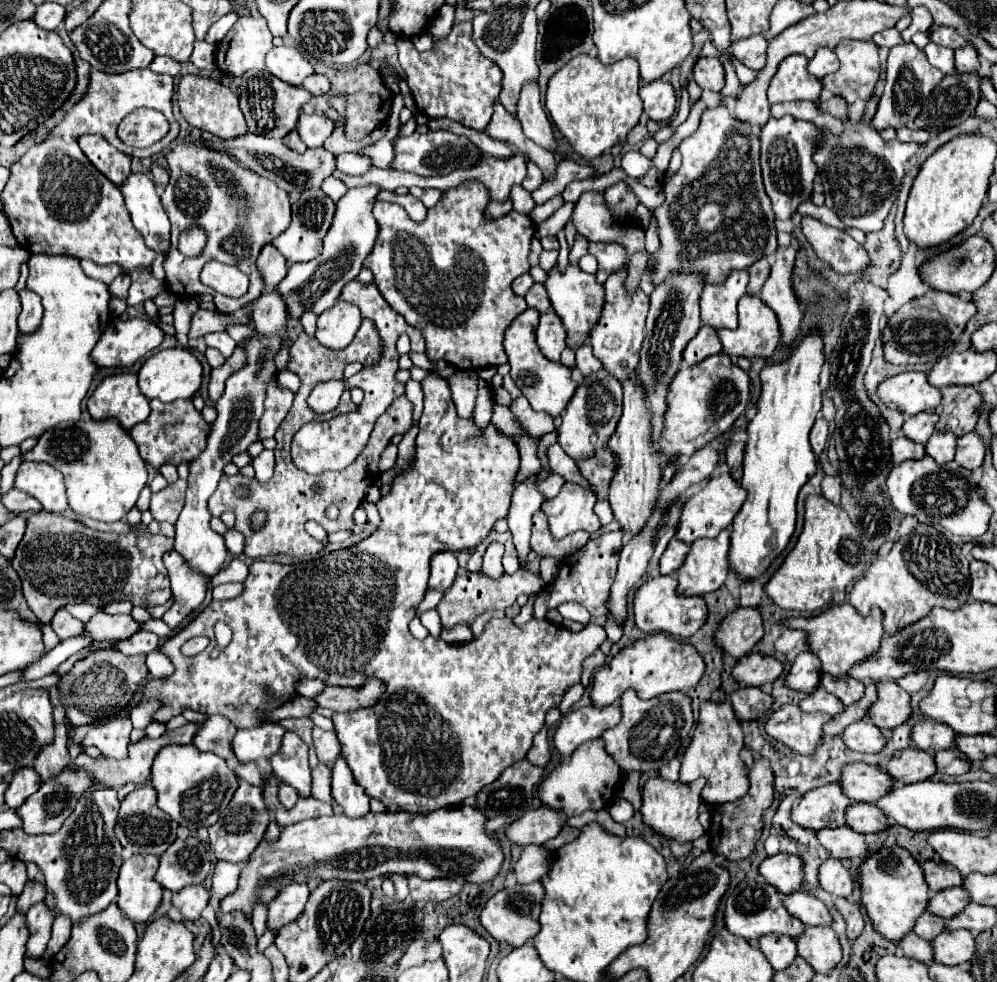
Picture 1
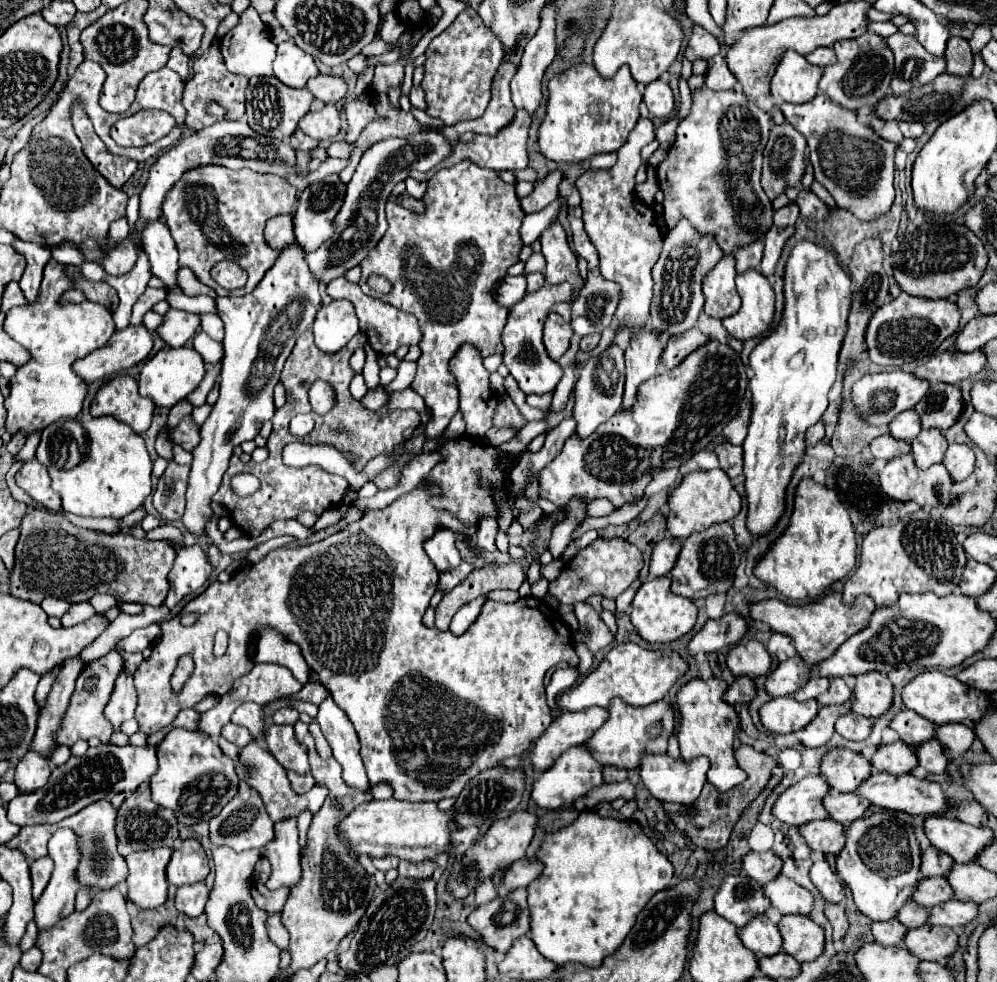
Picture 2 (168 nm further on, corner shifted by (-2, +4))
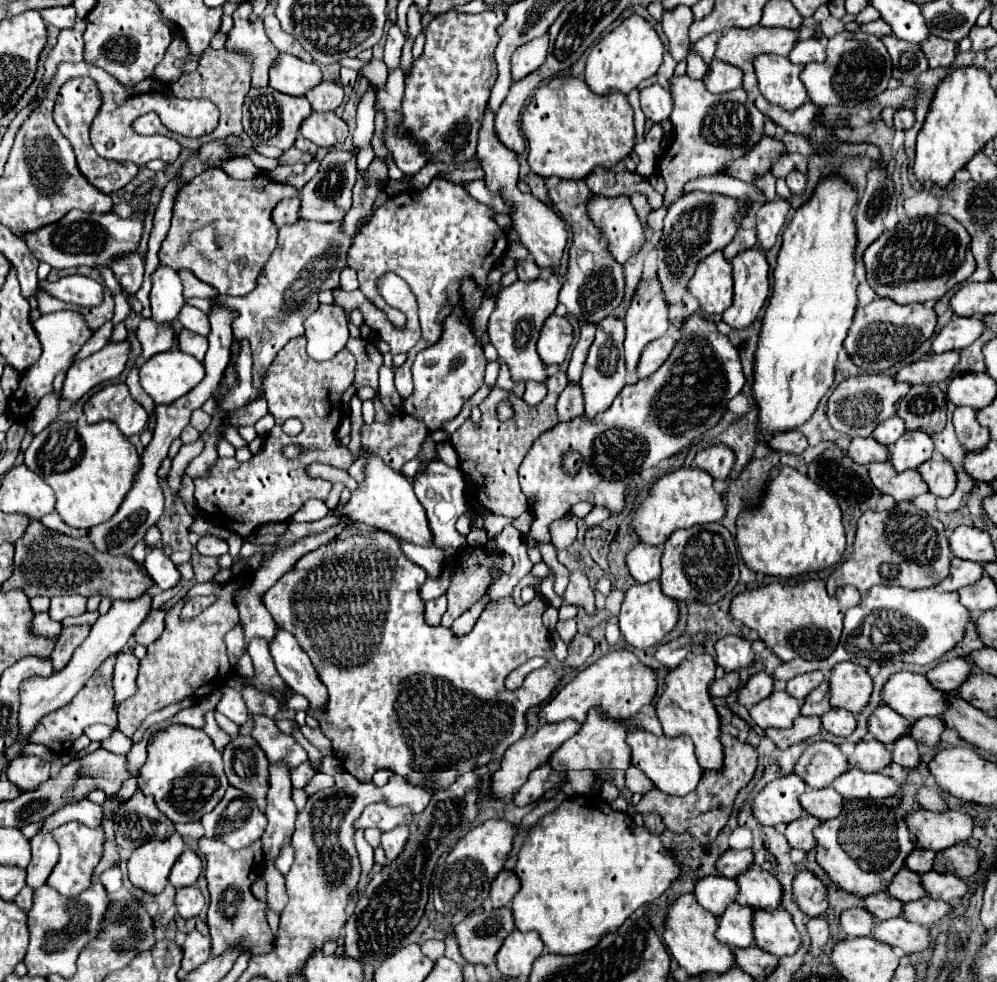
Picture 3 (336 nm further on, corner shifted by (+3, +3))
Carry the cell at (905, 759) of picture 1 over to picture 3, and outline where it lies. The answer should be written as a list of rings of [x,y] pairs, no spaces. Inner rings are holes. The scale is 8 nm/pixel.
[[[859,741],[855,745],[855,753],[849,759],[849,767],[857,767],[861,771],[879,771],[891,763],[891,751],[887,745],[879,741]]]

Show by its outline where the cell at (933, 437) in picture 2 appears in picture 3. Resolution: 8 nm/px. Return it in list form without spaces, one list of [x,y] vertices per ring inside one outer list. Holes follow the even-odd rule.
[[[905,431],[889,449],[891,463],[897,471],[917,469],[933,455],[933,441],[923,431]]]

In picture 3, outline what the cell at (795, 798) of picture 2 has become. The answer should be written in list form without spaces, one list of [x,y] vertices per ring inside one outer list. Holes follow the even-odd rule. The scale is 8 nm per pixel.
[[[795,773],[779,777],[765,785],[761,793],[751,801],[751,813],[761,825],[781,827],[803,815],[799,795],[805,791],[805,783]]]

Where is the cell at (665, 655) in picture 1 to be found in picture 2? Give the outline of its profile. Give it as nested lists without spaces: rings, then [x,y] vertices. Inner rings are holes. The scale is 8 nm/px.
[[[634,642],[618,644],[604,656],[604,660],[598,664],[598,668],[592,670],[582,680],[580,686],[568,690],[560,698],[558,706],[568,712],[586,710],[590,706],[606,708],[606,704],[610,704],[610,700],[616,696],[620,696],[630,706],[648,706],[652,702],[662,700],[668,694],[668,690],[676,684],[676,680],[680,676],[684,676],[686,672],[688,672],[688,662],[678,652],[666,654],[666,652],[658,652],[658,650],[648,650]]]

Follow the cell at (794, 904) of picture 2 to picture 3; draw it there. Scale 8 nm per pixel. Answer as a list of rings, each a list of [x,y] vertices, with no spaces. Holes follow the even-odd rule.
[[[751,865],[741,877],[735,879],[739,885],[737,903],[751,909],[779,909],[781,907],[781,885],[759,865]]]

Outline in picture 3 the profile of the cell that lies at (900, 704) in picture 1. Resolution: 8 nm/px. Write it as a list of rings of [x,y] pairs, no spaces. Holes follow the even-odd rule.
[[[841,663],[829,677],[831,707],[841,707],[851,713],[859,713],[871,697],[873,681],[865,667],[855,663]]]

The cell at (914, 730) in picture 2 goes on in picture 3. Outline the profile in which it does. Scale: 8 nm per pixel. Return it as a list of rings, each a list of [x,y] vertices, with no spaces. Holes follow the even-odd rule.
[[[879,705],[871,717],[867,719],[867,729],[869,733],[885,743],[885,745],[891,745],[897,737],[901,735],[907,735],[909,733],[909,719],[901,717],[899,713],[895,713],[893,709],[889,709],[887,705]]]

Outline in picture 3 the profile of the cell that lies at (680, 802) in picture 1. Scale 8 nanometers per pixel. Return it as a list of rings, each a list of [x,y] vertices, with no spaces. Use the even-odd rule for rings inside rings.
[[[631,731],[627,735],[627,745],[631,747],[631,763],[635,767],[639,767],[653,783],[659,791],[667,793],[667,795],[685,795],[691,793],[699,779],[701,779],[701,767],[697,763],[695,757],[695,749],[689,737],[685,735],[677,735],[677,737],[655,737],[649,731]]]

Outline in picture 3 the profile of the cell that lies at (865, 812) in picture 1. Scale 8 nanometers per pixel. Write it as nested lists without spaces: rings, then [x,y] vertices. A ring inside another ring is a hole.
[[[833,787],[829,789],[805,789],[805,793],[801,793],[799,797],[801,807],[811,813],[813,817],[825,821],[825,819],[833,819],[841,813],[845,799],[841,799],[839,793],[835,793]]]

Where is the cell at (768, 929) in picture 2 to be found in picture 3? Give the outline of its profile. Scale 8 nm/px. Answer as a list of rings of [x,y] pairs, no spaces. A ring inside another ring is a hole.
[[[733,903],[719,917],[719,927],[715,937],[731,947],[751,947],[753,945],[751,921],[753,921],[753,909]]]

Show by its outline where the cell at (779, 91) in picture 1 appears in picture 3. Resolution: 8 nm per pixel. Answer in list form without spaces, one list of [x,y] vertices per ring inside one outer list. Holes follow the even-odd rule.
[[[759,55],[753,65],[759,91],[771,105],[793,111],[805,103],[807,91],[799,79],[803,65],[793,65],[787,57],[779,55]]]

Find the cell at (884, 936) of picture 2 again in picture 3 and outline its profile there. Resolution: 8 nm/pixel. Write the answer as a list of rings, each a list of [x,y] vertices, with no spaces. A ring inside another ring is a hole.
[[[851,907],[841,913],[841,927],[847,937],[865,937],[871,935],[875,919],[869,915],[869,911],[861,907]]]

